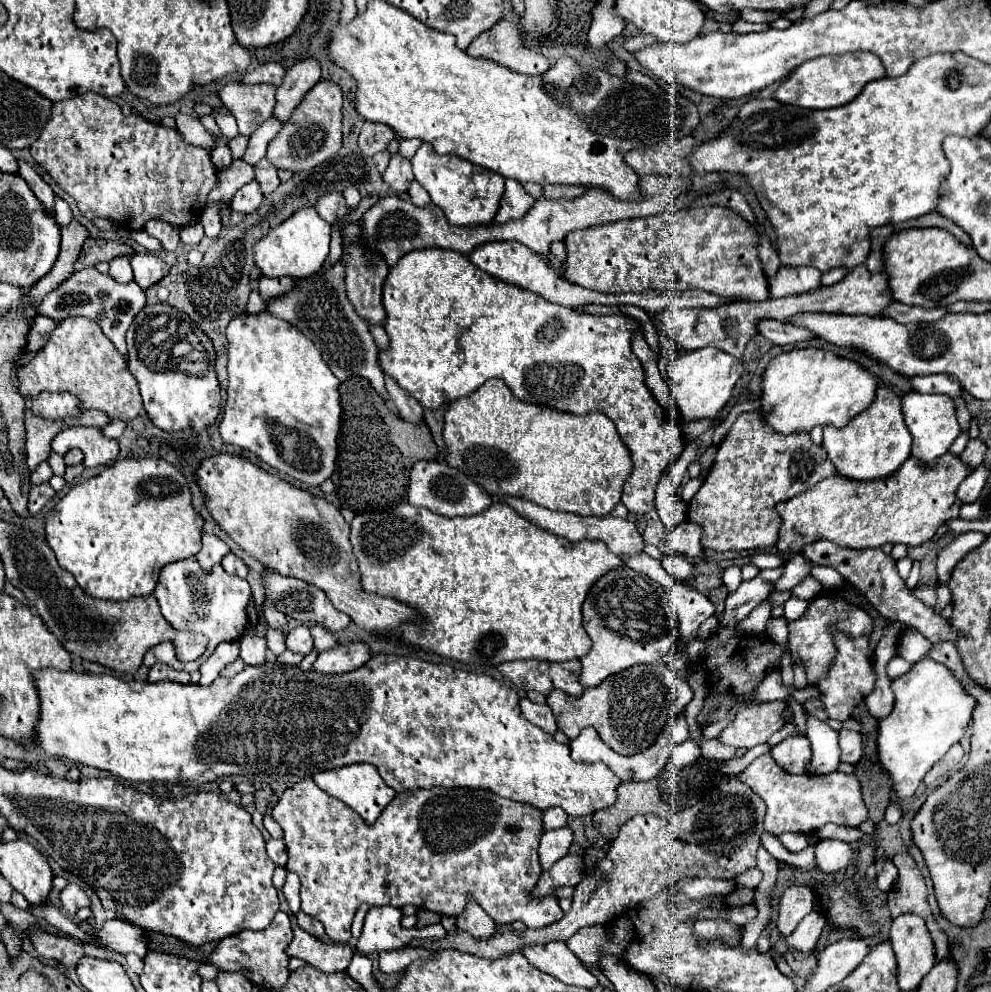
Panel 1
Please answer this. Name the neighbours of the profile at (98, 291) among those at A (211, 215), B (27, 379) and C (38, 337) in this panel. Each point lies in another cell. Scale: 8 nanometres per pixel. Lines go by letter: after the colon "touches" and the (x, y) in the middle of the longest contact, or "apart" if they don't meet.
A: apart
B: touches (102, 330)
C: touches (49, 317)

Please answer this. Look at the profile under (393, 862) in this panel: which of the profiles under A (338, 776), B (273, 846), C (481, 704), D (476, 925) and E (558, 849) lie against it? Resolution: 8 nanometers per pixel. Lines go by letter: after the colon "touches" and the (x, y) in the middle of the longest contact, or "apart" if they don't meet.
A: touches (350, 805)
B: touches (286, 851)
C: touches (474, 787)
D: touches (481, 909)
E: touches (538, 853)

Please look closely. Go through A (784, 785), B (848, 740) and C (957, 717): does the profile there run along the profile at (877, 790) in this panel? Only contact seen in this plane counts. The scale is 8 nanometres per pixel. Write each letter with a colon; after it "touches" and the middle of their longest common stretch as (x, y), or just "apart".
A: touches (861, 794)
B: touches (862, 747)
C: touches (880, 761)

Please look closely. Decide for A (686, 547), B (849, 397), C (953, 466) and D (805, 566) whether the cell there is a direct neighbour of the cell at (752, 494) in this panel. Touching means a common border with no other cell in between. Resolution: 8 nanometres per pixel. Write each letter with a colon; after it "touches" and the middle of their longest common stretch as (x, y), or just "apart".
A: touches (700, 533)
B: touches (779, 432)
C: touches (792, 497)
D: apart

